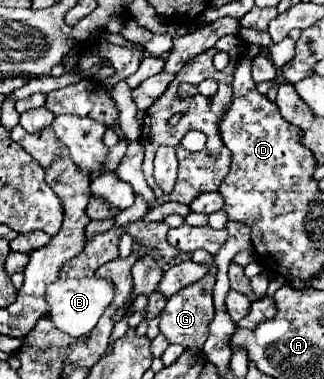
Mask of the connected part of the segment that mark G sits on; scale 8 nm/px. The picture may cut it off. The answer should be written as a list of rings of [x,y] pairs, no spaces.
[[[206,275],[204,279],[184,287],[184,291],[178,291],[172,295],[160,315],[160,331],[166,335],[170,343],[178,343],[184,349],[200,351],[206,337],[208,337],[208,325],[214,317],[214,305],[212,305],[212,287],[214,287],[214,277]]]

